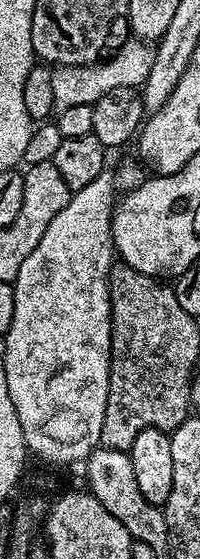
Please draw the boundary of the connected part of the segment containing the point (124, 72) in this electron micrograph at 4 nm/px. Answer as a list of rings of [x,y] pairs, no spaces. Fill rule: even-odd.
[[[131,39],[121,45],[113,57],[107,57],[96,65],[60,65],[52,72],[52,99],[55,110],[76,107],[80,103],[95,105],[108,91],[116,87],[138,89],[148,79],[148,71],[154,62],[151,46],[141,39]]]

